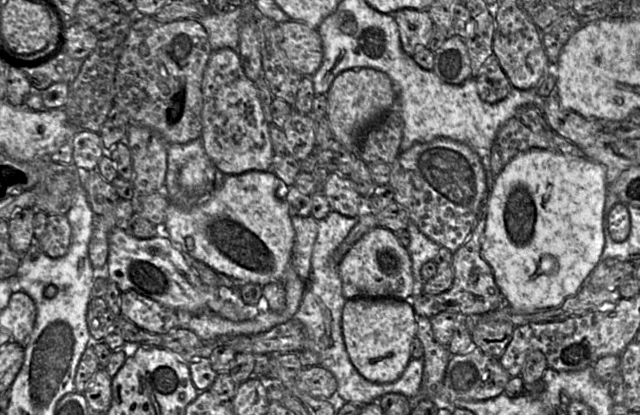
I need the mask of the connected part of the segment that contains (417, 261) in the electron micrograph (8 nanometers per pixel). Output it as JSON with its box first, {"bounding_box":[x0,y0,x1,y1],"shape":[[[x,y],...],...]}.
{"bounding_box":[406,222,441,297],"shape":[[[410,222],[406,230],[410,235],[410,244],[407,250],[412,260],[412,272],[414,277],[413,297],[415,297],[416,295],[423,294],[422,288],[424,280],[420,272],[423,264],[434,260],[441,246],[423,234],[414,222]]]}

